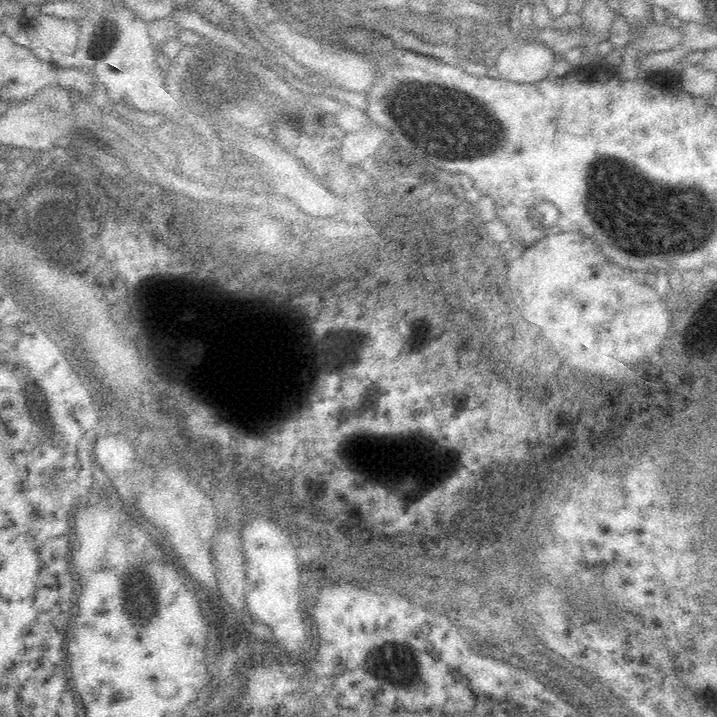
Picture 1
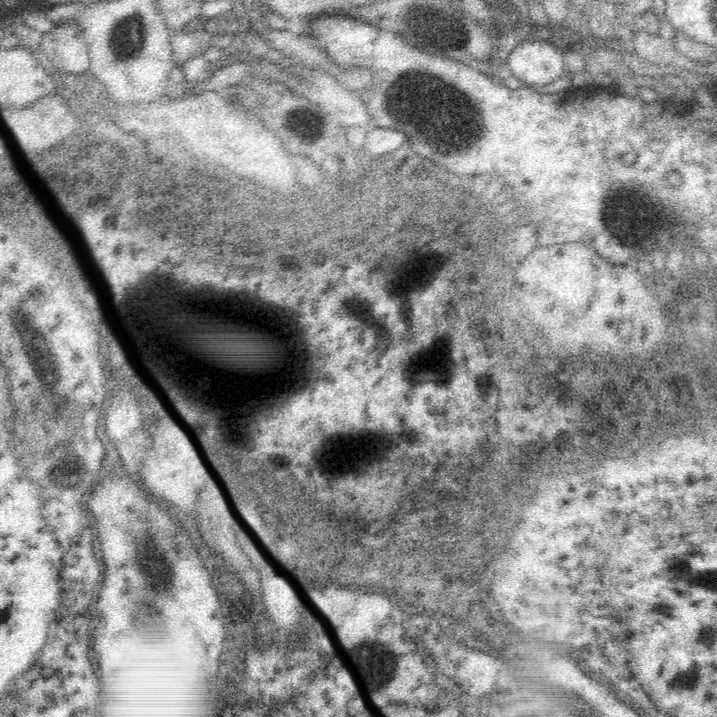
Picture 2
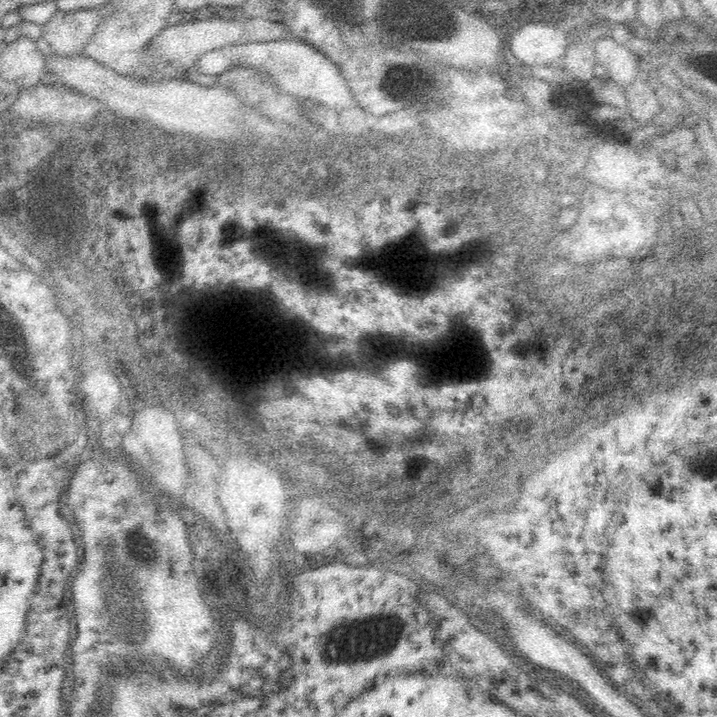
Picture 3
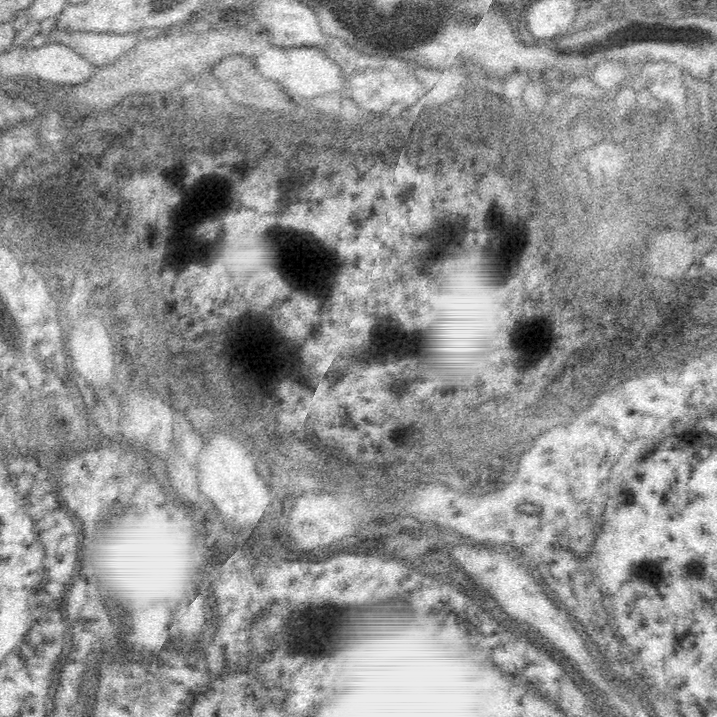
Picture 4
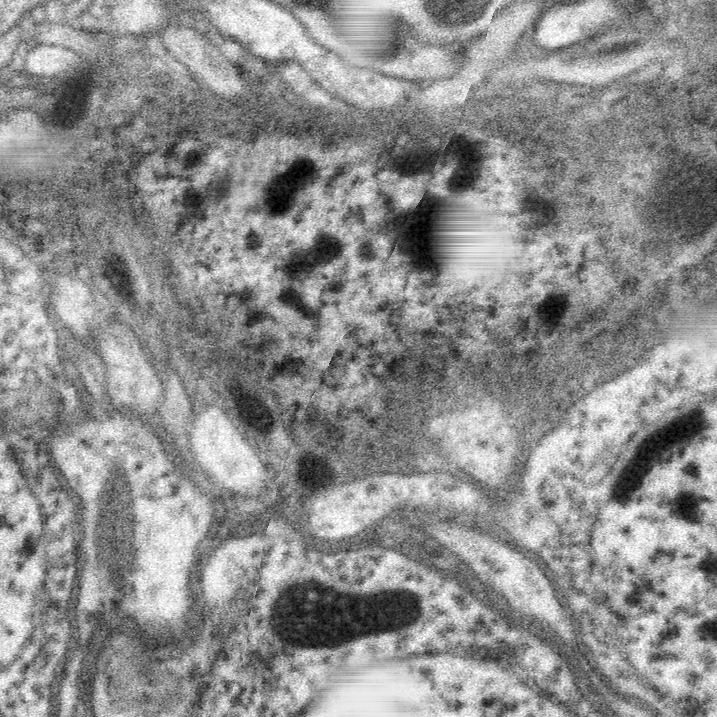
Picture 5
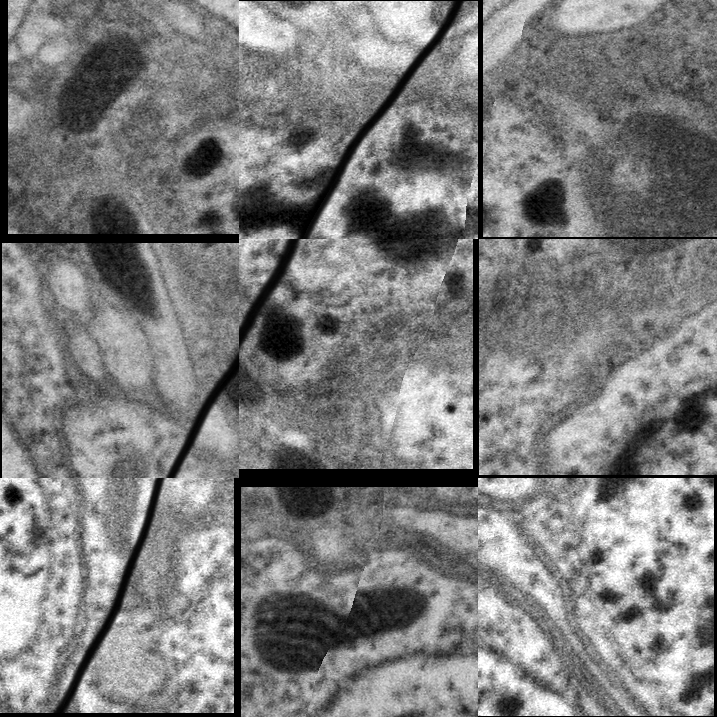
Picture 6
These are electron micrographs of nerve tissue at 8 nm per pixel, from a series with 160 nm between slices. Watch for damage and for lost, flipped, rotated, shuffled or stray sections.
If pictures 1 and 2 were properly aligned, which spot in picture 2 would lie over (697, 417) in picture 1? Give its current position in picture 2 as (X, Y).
(693, 440)

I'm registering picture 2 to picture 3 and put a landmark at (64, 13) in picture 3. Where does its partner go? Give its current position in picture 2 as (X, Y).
(66, 20)

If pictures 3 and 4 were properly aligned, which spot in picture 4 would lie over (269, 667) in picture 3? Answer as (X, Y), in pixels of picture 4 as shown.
(258, 655)

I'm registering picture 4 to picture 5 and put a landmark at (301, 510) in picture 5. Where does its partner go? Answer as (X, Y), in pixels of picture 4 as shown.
(301, 518)

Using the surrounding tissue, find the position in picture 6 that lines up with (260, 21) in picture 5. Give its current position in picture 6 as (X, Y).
(267, 27)

